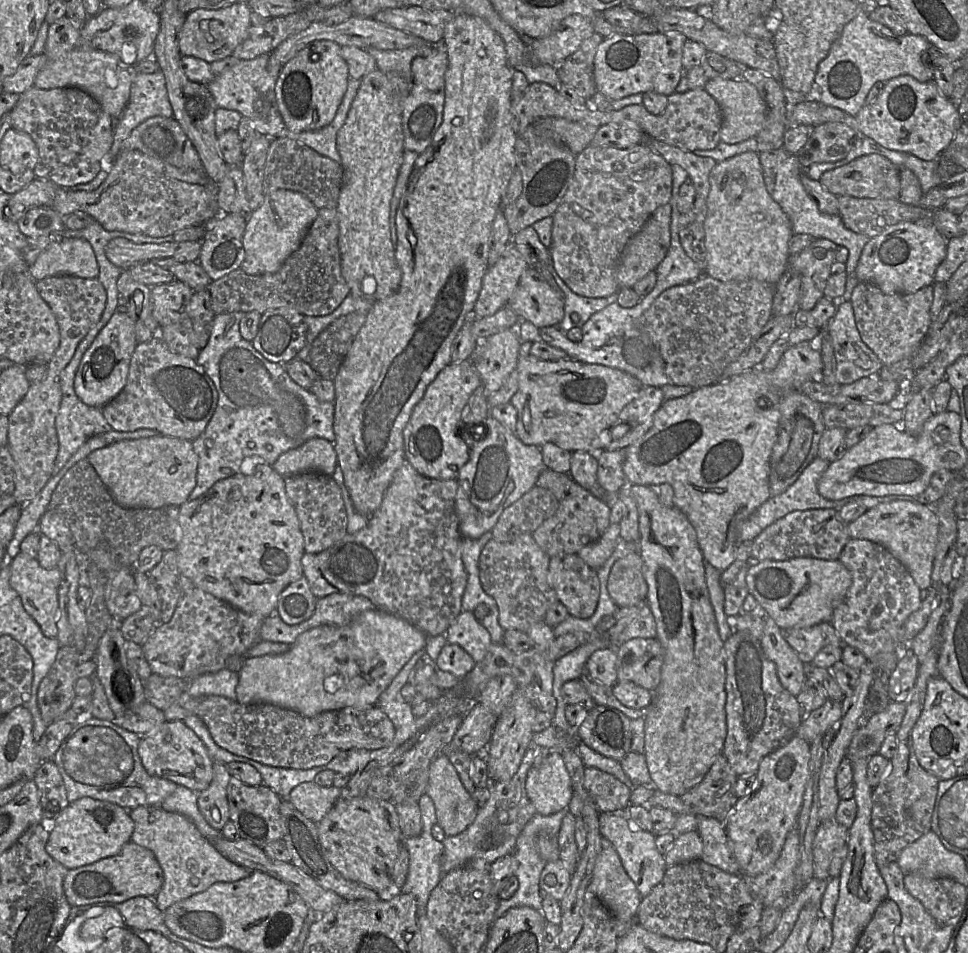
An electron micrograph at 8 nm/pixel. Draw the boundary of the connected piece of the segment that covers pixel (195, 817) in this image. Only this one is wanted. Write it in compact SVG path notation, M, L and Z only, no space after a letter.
M183 785L177 786L163 801L161 808L187 817L209 841L214 841L222 835L221 831L211 827L202 815L198 806L198 793Z

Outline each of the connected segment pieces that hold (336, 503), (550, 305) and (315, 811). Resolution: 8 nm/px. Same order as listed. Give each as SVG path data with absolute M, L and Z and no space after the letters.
M308 471L284 477L284 484L286 494L299 519L306 553L323 551L347 534L347 512L341 489L333 476Z
M533 266L522 274L508 306L538 328L558 326L565 315L564 300Z
M312 782L294 787L288 797L293 806L306 818L318 823L340 799L342 788L322 787Z

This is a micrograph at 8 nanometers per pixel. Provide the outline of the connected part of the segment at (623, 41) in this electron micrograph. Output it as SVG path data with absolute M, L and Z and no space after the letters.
M659 31L636 35L615 33L604 38L594 58L593 77L597 94L609 101L647 92L673 94L684 74L682 56L687 40L682 33Z

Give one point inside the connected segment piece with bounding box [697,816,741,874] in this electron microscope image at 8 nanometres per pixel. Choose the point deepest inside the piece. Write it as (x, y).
(716, 847)

